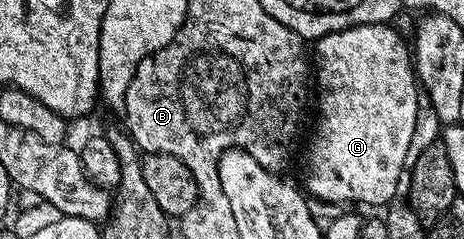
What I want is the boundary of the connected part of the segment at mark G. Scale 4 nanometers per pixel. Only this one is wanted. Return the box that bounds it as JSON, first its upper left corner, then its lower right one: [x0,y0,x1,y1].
[306,23,421,206]

